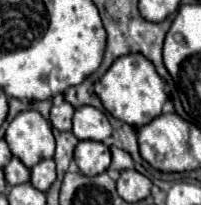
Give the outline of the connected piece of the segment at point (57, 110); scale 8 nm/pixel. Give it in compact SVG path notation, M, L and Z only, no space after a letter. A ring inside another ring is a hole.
M65 100L53 104L51 116L49 116L53 128L57 128L57 130L61 130L61 132L69 132L69 130L71 130L73 112L75 112L75 108L73 108L69 102L65 102Z

